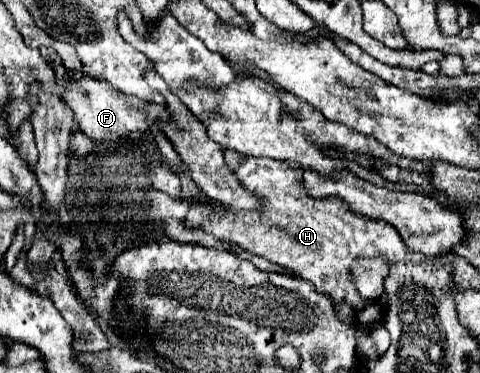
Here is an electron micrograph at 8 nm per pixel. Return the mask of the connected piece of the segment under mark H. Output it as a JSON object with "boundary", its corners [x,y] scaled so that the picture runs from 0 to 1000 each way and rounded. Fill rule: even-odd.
{"boundary":[[[519,418],[494,456],[490,456],[494,477],[502,477],[502,493],[515,504],[515,509],[527,509],[527,515],[540,515],[548,520],[548,558],[535,563],[535,568],[502,568],[502,590],[494,579],[485,579],[481,558],[477,552],[460,552],[460,563],[444,558],[435,563],[435,552],[402,552],[402,563],[394,563],[394,606],[423,606],[423,617],[431,627],[444,627],[448,638],[460,638],[469,649],[481,649],[485,660],[494,665],[506,665],[523,681],[535,681],[535,686],[548,686],[590,718],[598,718],[602,729],[644,751],[660,783],[685,794],[698,815],[698,831],[710,853],[719,853],[723,863],[735,863],[740,869],[785,869],[794,853],[798,853],[798,820],[794,810],[785,804],[756,804],[744,777],[740,777],[740,761],[727,740],[727,713],[740,692],[756,692],[756,686],[802,686],[810,697],[810,708],[823,708],[823,702],[873,702],[881,686],[877,681],[865,681],[865,676],[852,676],[835,643],[835,633],[827,627],[827,617],[819,606],[810,606],[806,595],[794,595],[794,590],[773,590],[773,584],[760,584],[752,574],[740,574],[727,547],[710,542],[706,531],[652,531],[640,504],[635,504],[635,488],[631,488],[631,461],[627,450],[615,450],[598,434],[585,434],[585,429],[565,429],[565,424],[527,424]]]}

